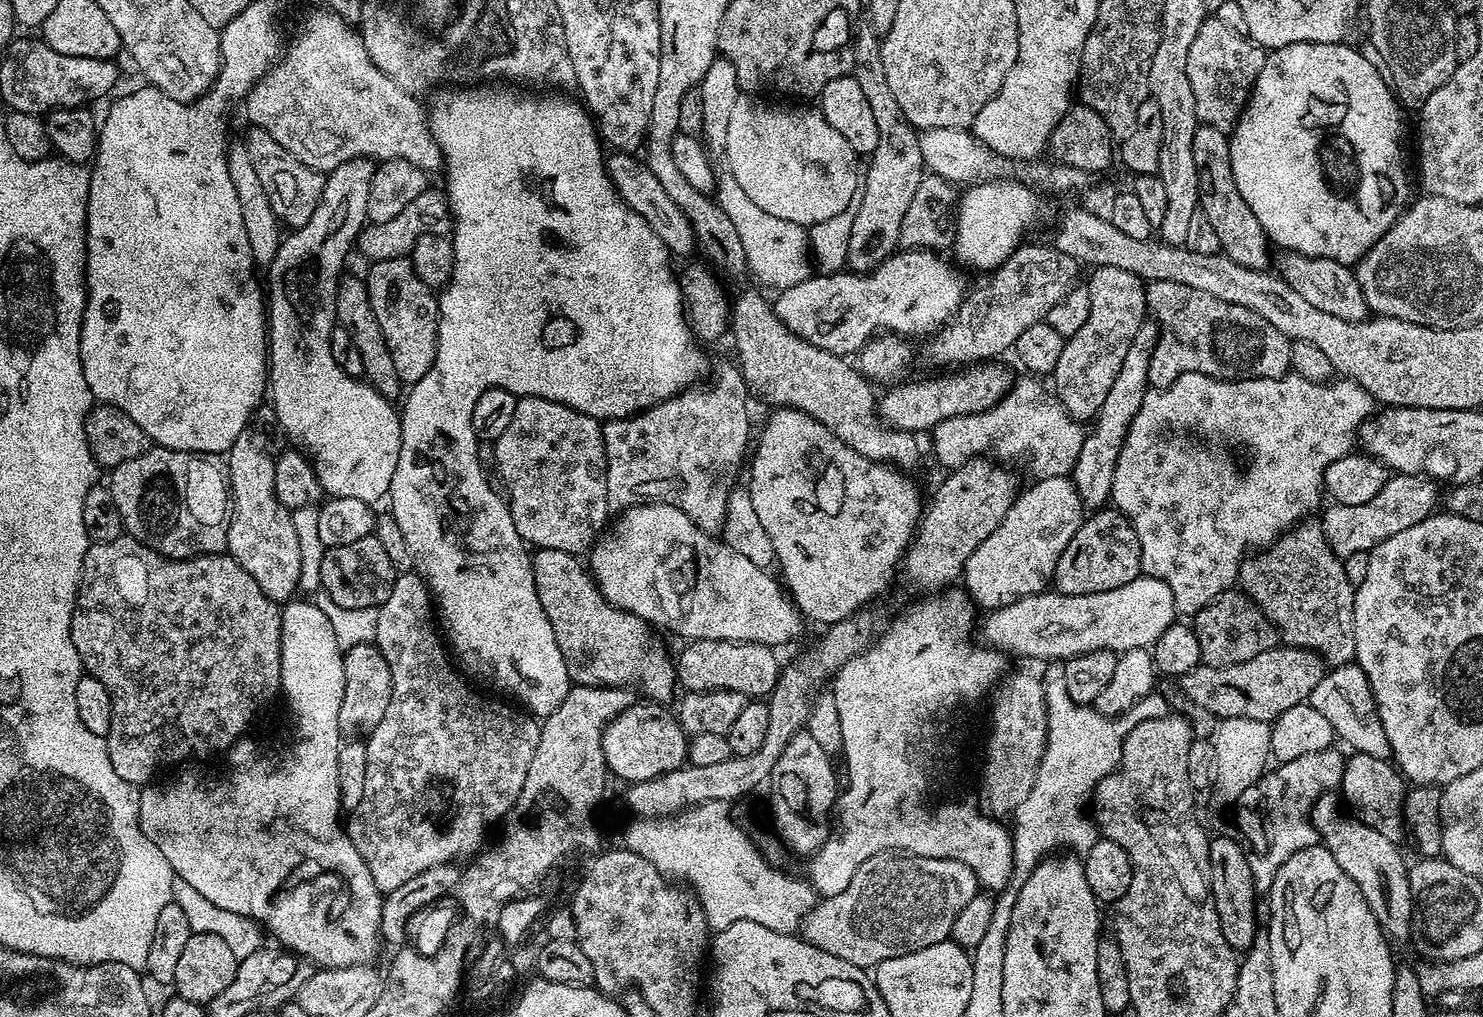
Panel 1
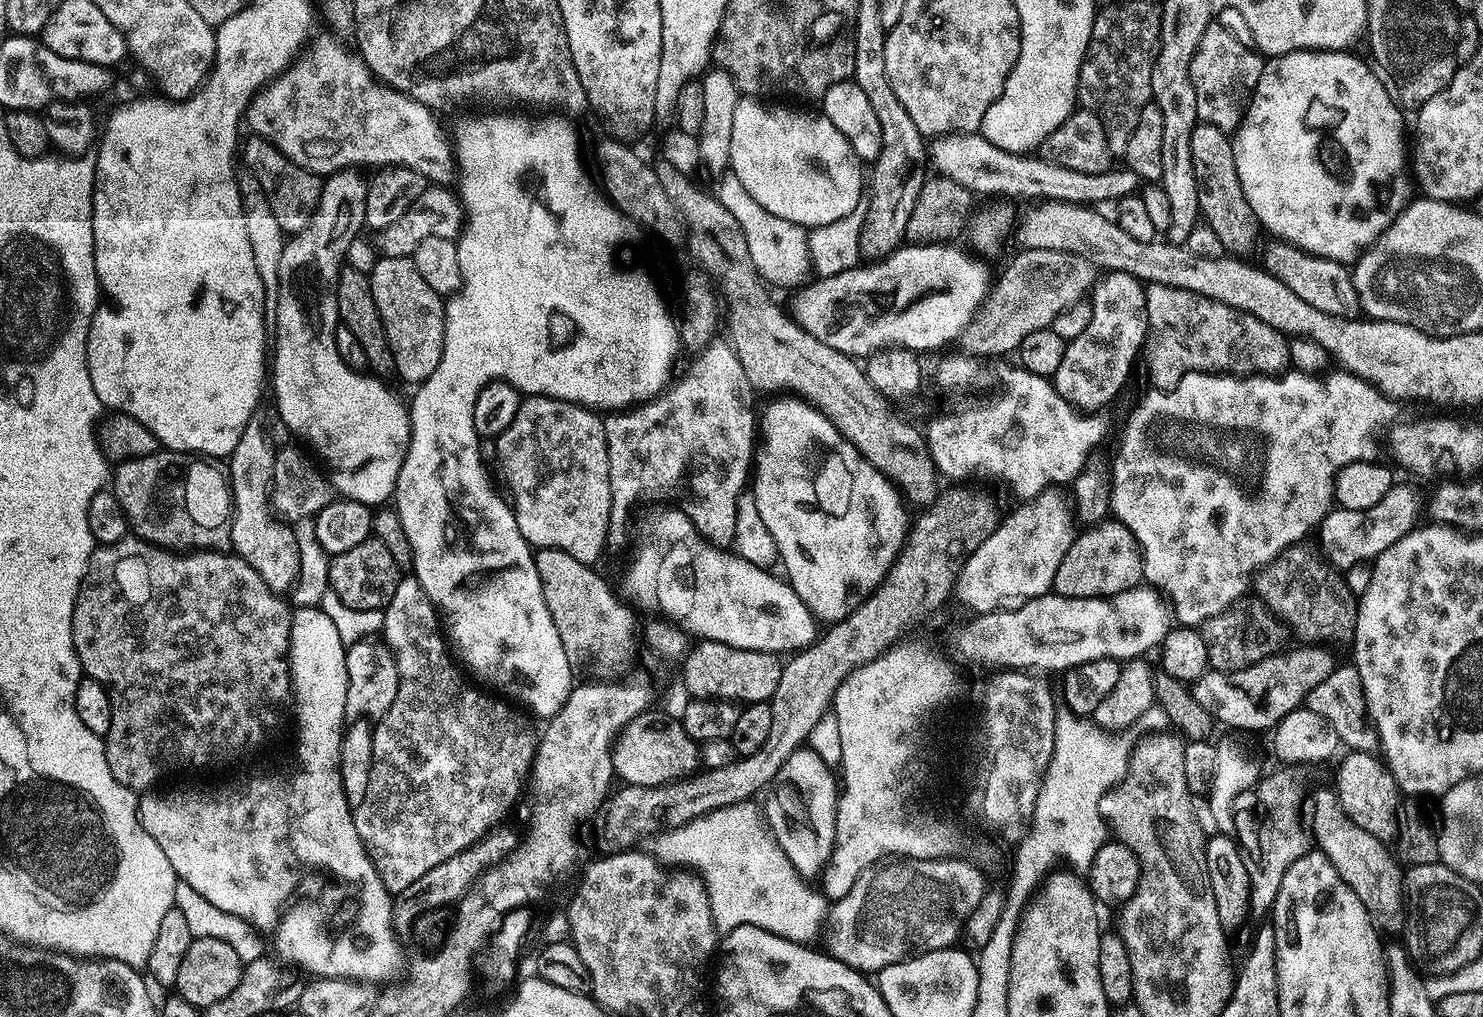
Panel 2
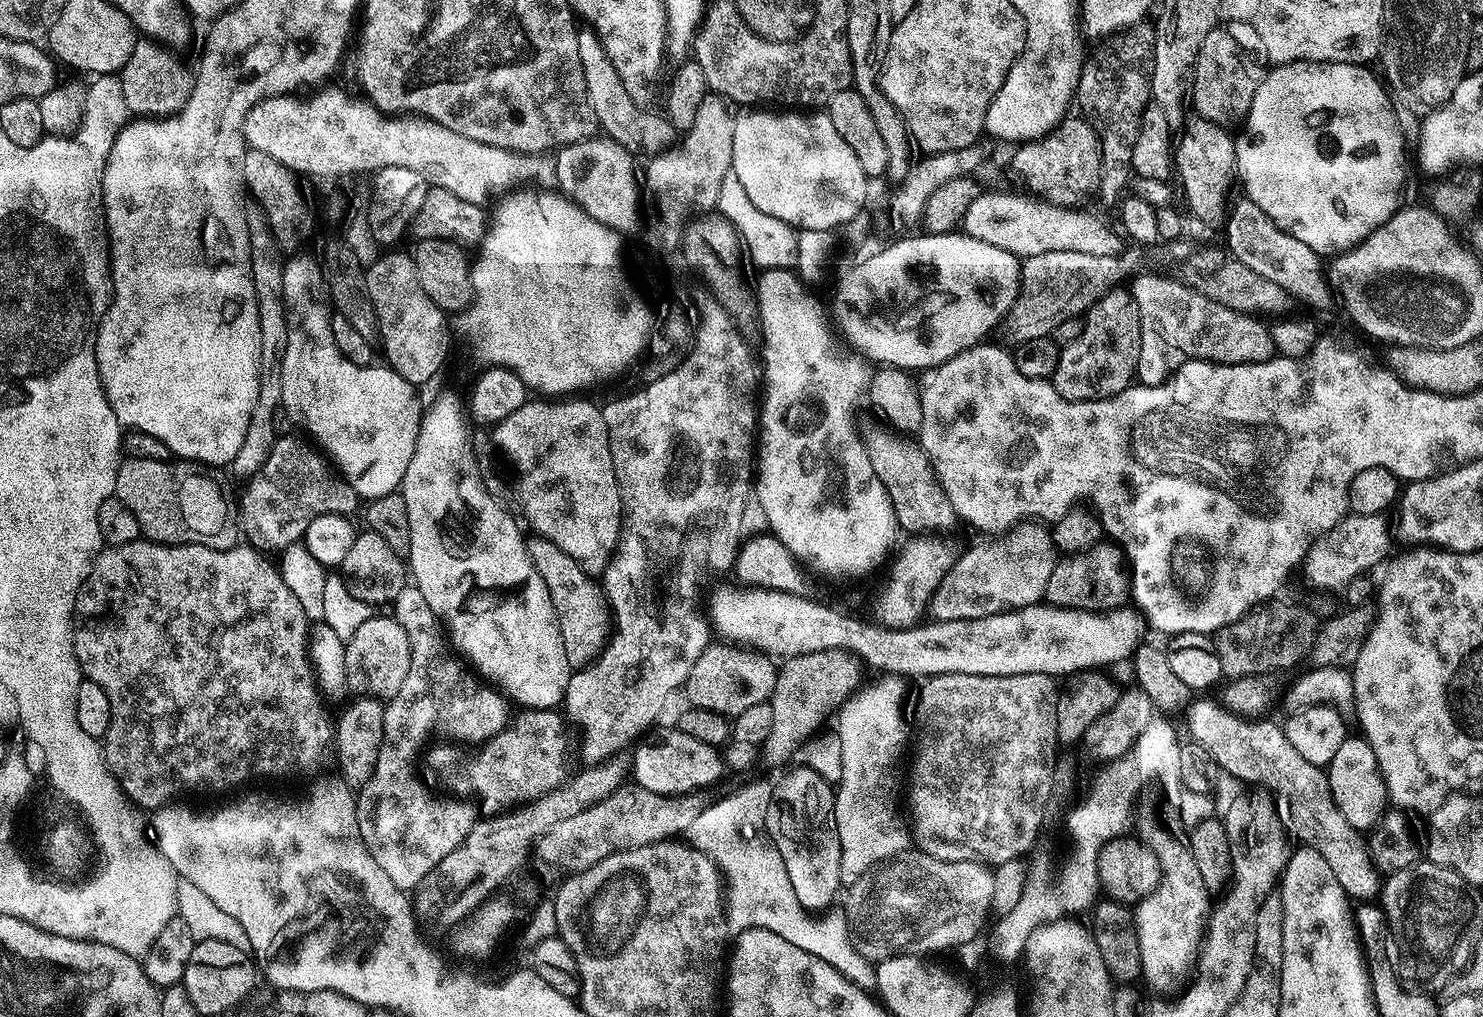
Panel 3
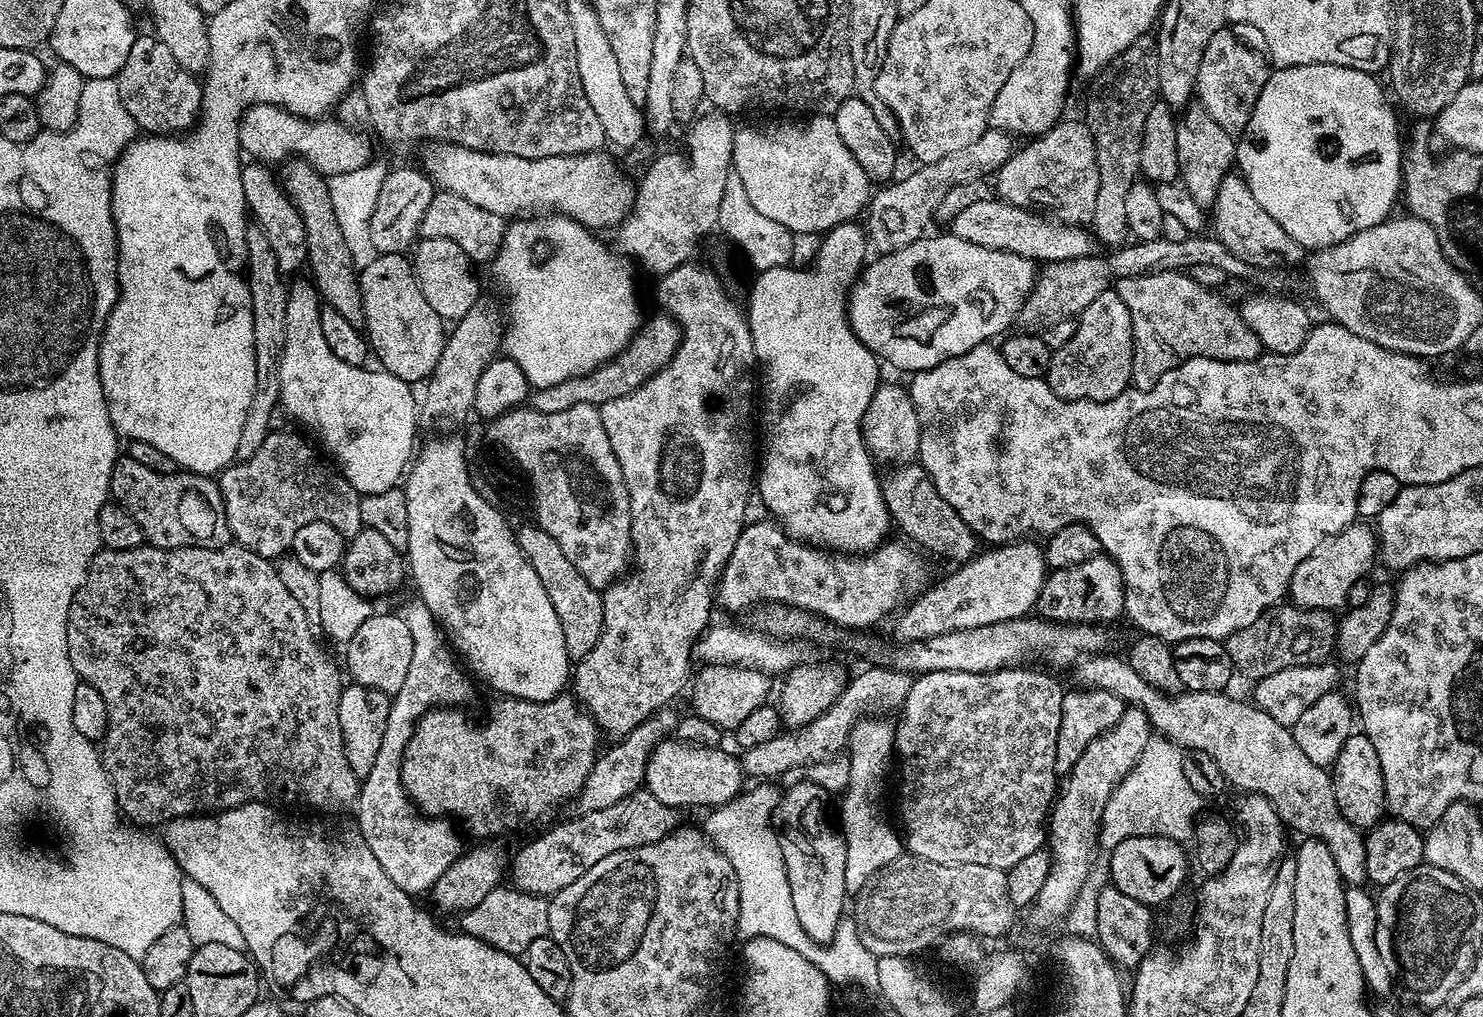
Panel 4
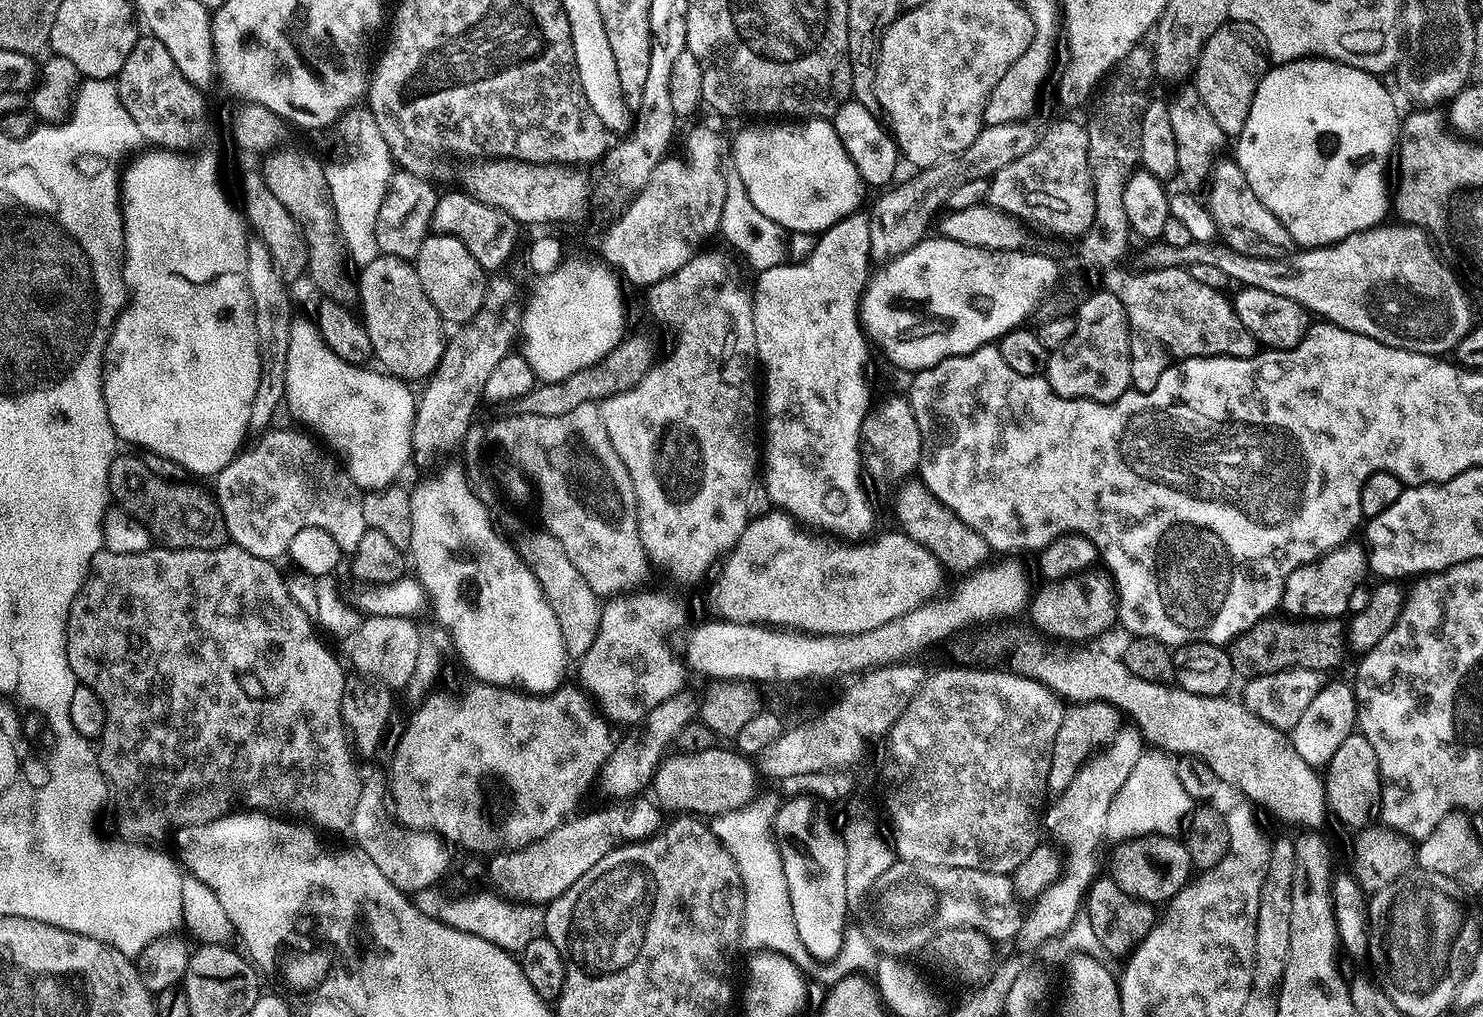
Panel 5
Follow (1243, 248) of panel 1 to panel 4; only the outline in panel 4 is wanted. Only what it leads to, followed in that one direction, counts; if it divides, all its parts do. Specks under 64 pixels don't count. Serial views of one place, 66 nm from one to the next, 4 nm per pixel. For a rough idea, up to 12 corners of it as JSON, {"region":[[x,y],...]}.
{"region":[[1196,102],[1179,113],[1182,183],[1204,210],[1237,141]]}

